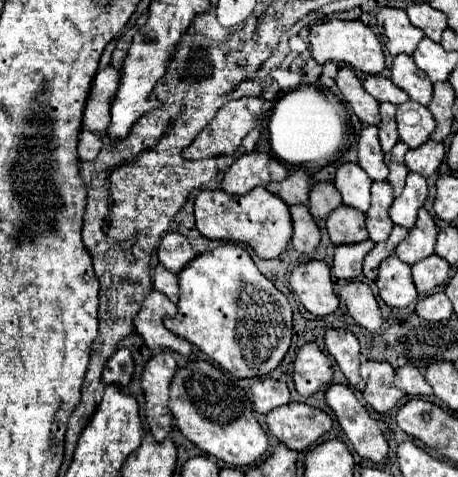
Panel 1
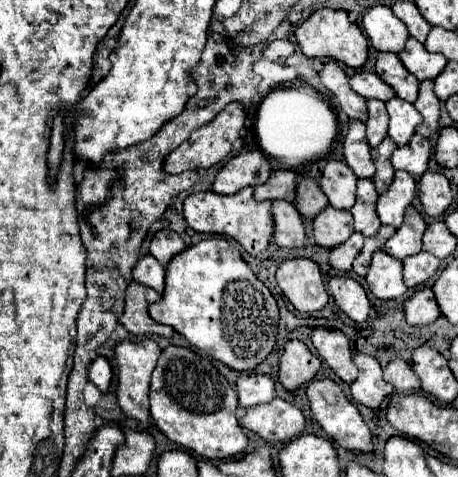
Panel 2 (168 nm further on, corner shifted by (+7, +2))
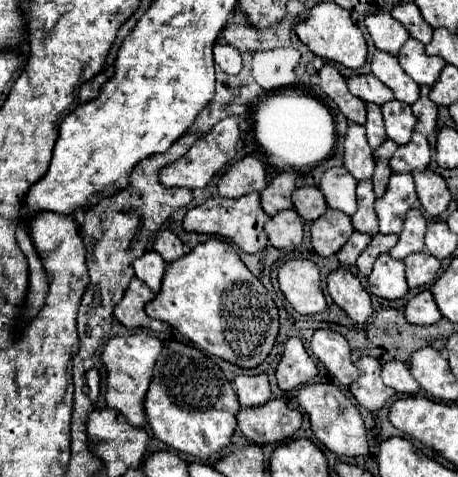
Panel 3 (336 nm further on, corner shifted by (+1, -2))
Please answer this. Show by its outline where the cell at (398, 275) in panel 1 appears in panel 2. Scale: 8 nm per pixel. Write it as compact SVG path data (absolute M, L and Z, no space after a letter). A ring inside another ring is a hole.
M384 250L374 254L366 282L370 292L380 300L396 300L408 292L402 280L402 262L388 256Z

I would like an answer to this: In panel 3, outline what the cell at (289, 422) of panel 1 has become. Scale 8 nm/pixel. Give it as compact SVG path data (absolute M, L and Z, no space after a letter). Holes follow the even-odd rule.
M268 400L264 406L242 406L236 418L242 434L254 444L274 444L292 438L302 424L302 414L298 410L290 410L282 400Z

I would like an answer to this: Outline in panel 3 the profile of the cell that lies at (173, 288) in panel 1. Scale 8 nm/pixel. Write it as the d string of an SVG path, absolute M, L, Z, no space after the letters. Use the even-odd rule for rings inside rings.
M154 250L152 252L146 252L138 260L134 260L134 272L136 272L136 276L144 284L148 284L152 292L158 292L160 290L160 282L162 282L164 270L166 270L166 262Z

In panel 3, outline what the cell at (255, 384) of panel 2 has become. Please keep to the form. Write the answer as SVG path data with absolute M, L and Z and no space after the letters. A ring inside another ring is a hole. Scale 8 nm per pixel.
M264 374L260 376L236 376L234 388L242 406L262 406L270 400L270 384Z

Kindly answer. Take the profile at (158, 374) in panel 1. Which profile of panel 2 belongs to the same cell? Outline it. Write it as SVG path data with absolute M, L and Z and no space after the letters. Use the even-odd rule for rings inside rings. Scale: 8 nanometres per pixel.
M140 340L140 342L122 342L116 346L116 362L118 362L118 404L120 408L134 420L138 420L140 430L148 430L150 426L150 376L156 368L160 348L154 340Z

